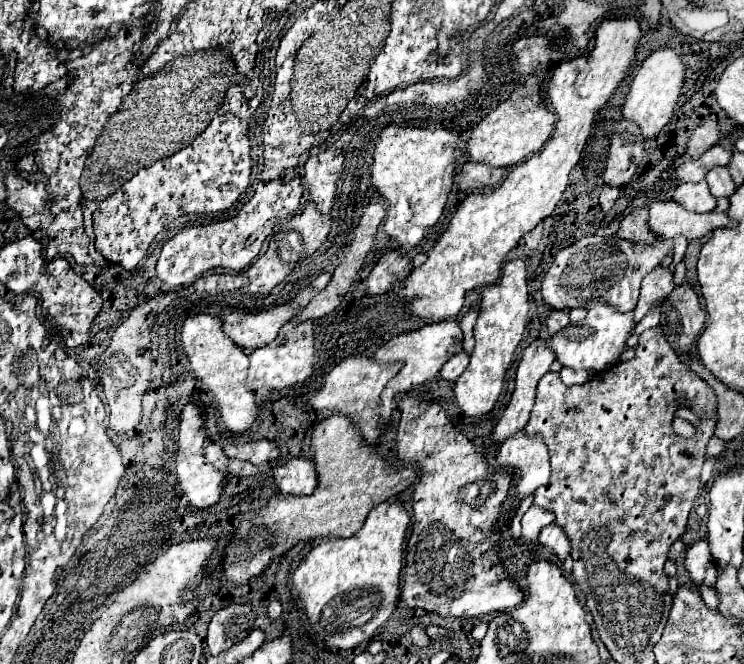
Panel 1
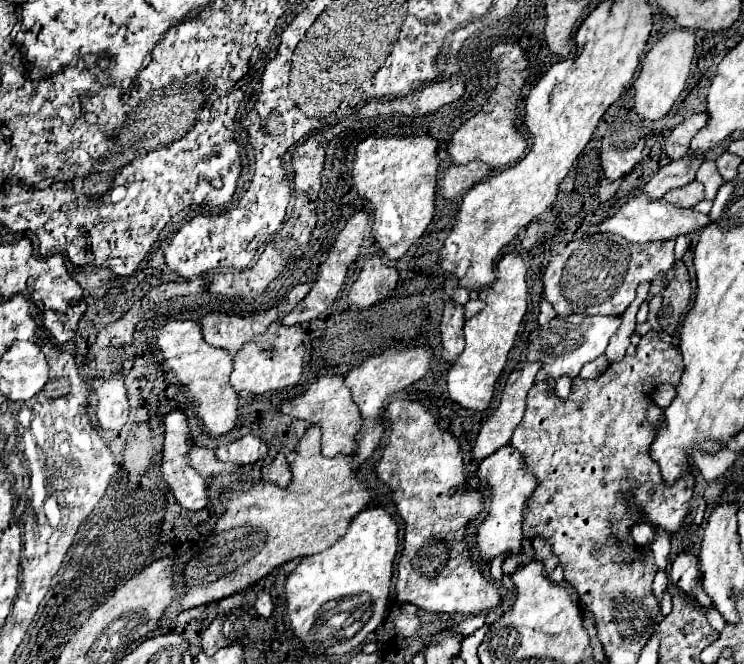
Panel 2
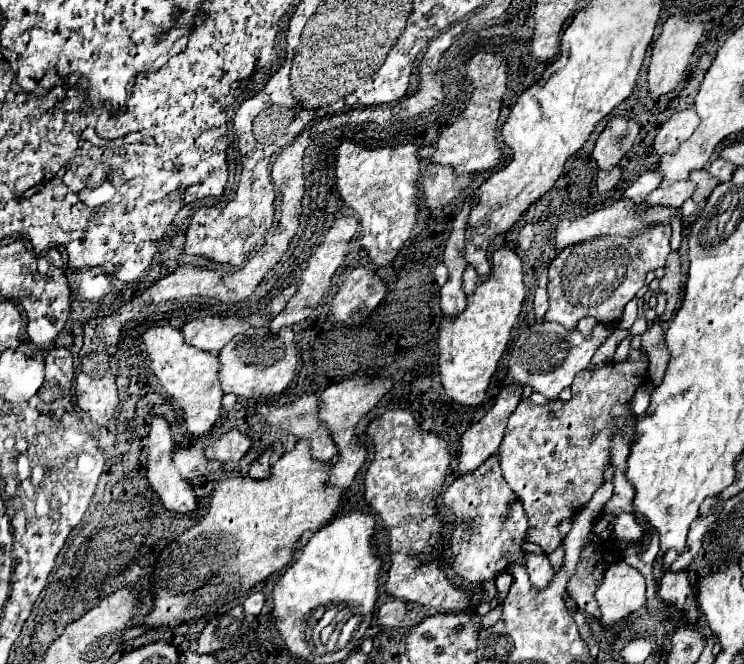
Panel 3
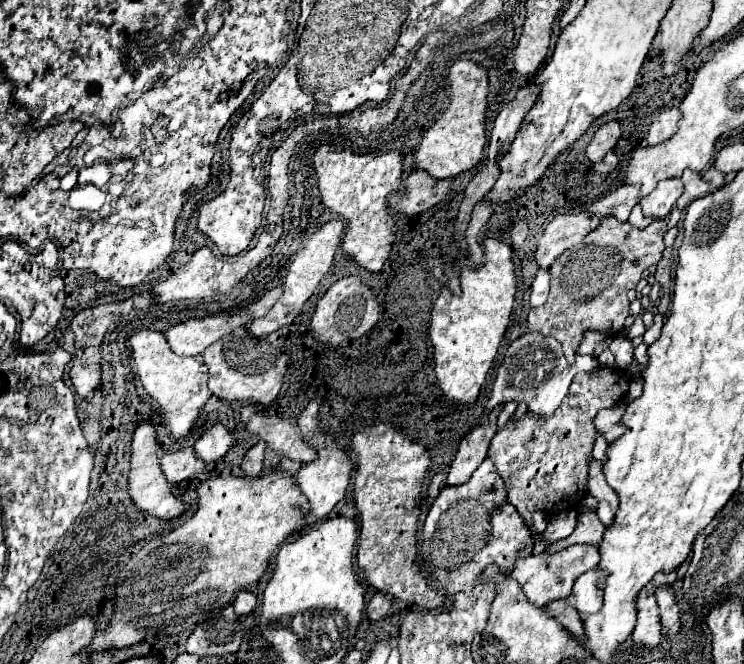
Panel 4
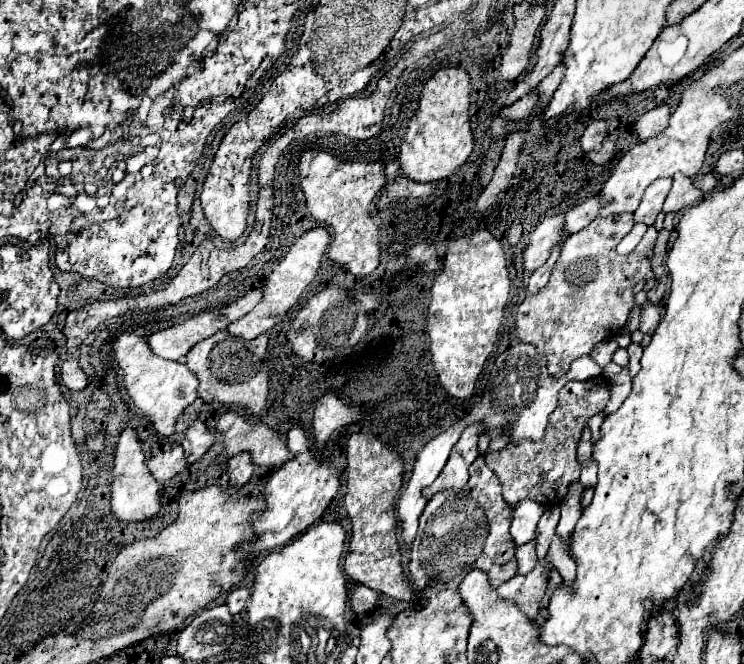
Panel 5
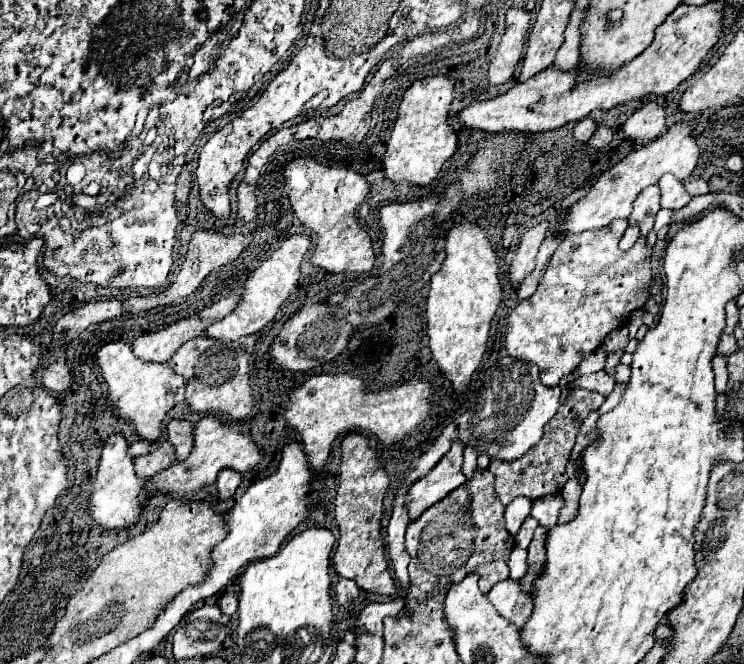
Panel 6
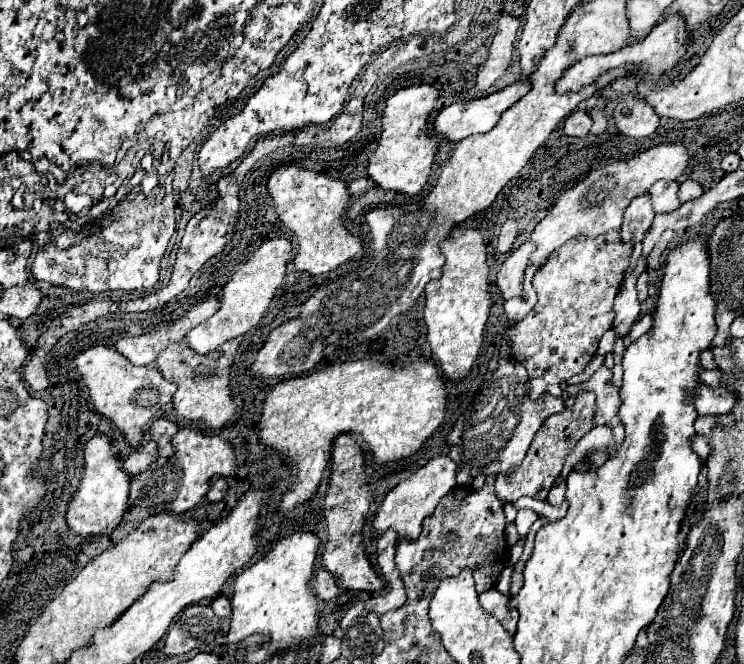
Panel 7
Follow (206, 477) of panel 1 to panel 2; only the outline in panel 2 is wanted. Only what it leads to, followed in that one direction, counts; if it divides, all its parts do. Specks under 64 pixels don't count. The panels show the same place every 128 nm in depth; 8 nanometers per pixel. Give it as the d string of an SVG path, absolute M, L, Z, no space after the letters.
M174 410L170 414L164 416L164 444L162 444L162 466L160 466L160 474L162 480L168 484L170 492L174 494L176 502L186 508L186 510L202 510L208 504L208 496L206 496L206 482L200 474L196 474L190 466L188 466L188 450L190 450L192 442L188 440L188 424L182 412Z

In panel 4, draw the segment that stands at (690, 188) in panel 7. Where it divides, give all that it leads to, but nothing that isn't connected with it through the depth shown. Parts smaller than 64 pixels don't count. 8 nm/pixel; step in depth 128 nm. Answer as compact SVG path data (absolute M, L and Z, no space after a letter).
M710 166L710 168L702 174L702 178L704 178L704 180L708 180L708 184L712 184L714 188L720 188L720 186L724 184L724 174L722 174L722 172L718 172L714 166Z

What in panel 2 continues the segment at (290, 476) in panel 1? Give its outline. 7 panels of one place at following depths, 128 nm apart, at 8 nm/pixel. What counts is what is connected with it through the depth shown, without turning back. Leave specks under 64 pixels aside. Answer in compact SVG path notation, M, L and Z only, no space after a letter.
M278 454L268 466L262 468L262 480L274 482L278 486L290 484L290 472L288 472L288 462L286 462L284 454Z

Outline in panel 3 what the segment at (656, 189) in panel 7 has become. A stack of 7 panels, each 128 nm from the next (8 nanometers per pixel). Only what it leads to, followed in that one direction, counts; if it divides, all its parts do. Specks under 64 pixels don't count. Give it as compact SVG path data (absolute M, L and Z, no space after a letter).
M696 170L696 172L692 172L690 174L690 180L696 184L696 192L692 194L692 200L696 202L696 204L702 204L708 196L710 196L710 192L720 184L714 176L710 176L706 170Z

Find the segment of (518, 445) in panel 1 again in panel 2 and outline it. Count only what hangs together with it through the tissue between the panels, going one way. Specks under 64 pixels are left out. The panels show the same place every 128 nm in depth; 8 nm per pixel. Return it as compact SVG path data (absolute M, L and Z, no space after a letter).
M502 446L488 458L478 462L476 482L488 484L490 506L484 518L474 520L472 536L476 536L476 548L484 562L492 562L498 556L516 556L522 552L522 520L526 512L526 502L536 488L534 476L524 468L520 454L512 446Z

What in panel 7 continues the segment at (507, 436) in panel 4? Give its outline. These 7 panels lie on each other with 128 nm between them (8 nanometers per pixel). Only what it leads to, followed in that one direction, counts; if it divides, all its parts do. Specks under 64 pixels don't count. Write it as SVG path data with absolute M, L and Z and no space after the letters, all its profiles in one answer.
M582 390L576 396L576 402L572 406L564 408L564 412L560 412L560 414L552 414L536 432L520 468L516 468L510 474L498 474L496 476L498 498L502 502L512 502L520 496L532 496L538 500L546 500L552 482L562 472L566 456L572 452L576 442L594 428L594 410L596 410L596 396L592 392Z

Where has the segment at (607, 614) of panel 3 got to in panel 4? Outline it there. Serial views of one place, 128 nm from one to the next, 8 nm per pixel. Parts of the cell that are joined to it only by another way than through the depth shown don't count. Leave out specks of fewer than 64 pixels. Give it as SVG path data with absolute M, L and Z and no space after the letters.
M595 567L579 576L574 582L570 600L580 614L590 614L600 610L603 604L604 576L606 573Z

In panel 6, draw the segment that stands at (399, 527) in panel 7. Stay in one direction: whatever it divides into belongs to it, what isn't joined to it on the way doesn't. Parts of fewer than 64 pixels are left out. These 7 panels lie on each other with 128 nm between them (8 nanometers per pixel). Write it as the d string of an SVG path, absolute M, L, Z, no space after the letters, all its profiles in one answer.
M460 442L452 444L448 454L428 472L428 476L422 476L408 488L410 500L406 502L410 520L418 520L424 510L428 510L432 504L440 502L448 492L458 488L466 482L460 466L462 466L462 450L464 446Z

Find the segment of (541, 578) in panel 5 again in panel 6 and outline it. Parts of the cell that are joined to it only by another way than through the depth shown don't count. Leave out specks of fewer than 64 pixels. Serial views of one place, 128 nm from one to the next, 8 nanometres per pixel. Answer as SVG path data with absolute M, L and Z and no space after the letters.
M510 578L492 586L492 590L488 592L488 600L492 602L492 606L496 606L500 616L516 624L516 628L522 628L532 612L532 598L528 596L528 592L520 590L516 580Z

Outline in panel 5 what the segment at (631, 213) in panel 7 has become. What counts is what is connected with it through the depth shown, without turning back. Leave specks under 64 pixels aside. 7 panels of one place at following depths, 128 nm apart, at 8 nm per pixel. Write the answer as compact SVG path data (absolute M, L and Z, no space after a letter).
M662 178L662 180L652 182L646 188L646 192L644 192L644 198L642 198L638 210L634 212L634 222L644 222L648 226L654 224L656 216L662 210L662 202L664 202L670 186L672 186L672 180L670 178Z

